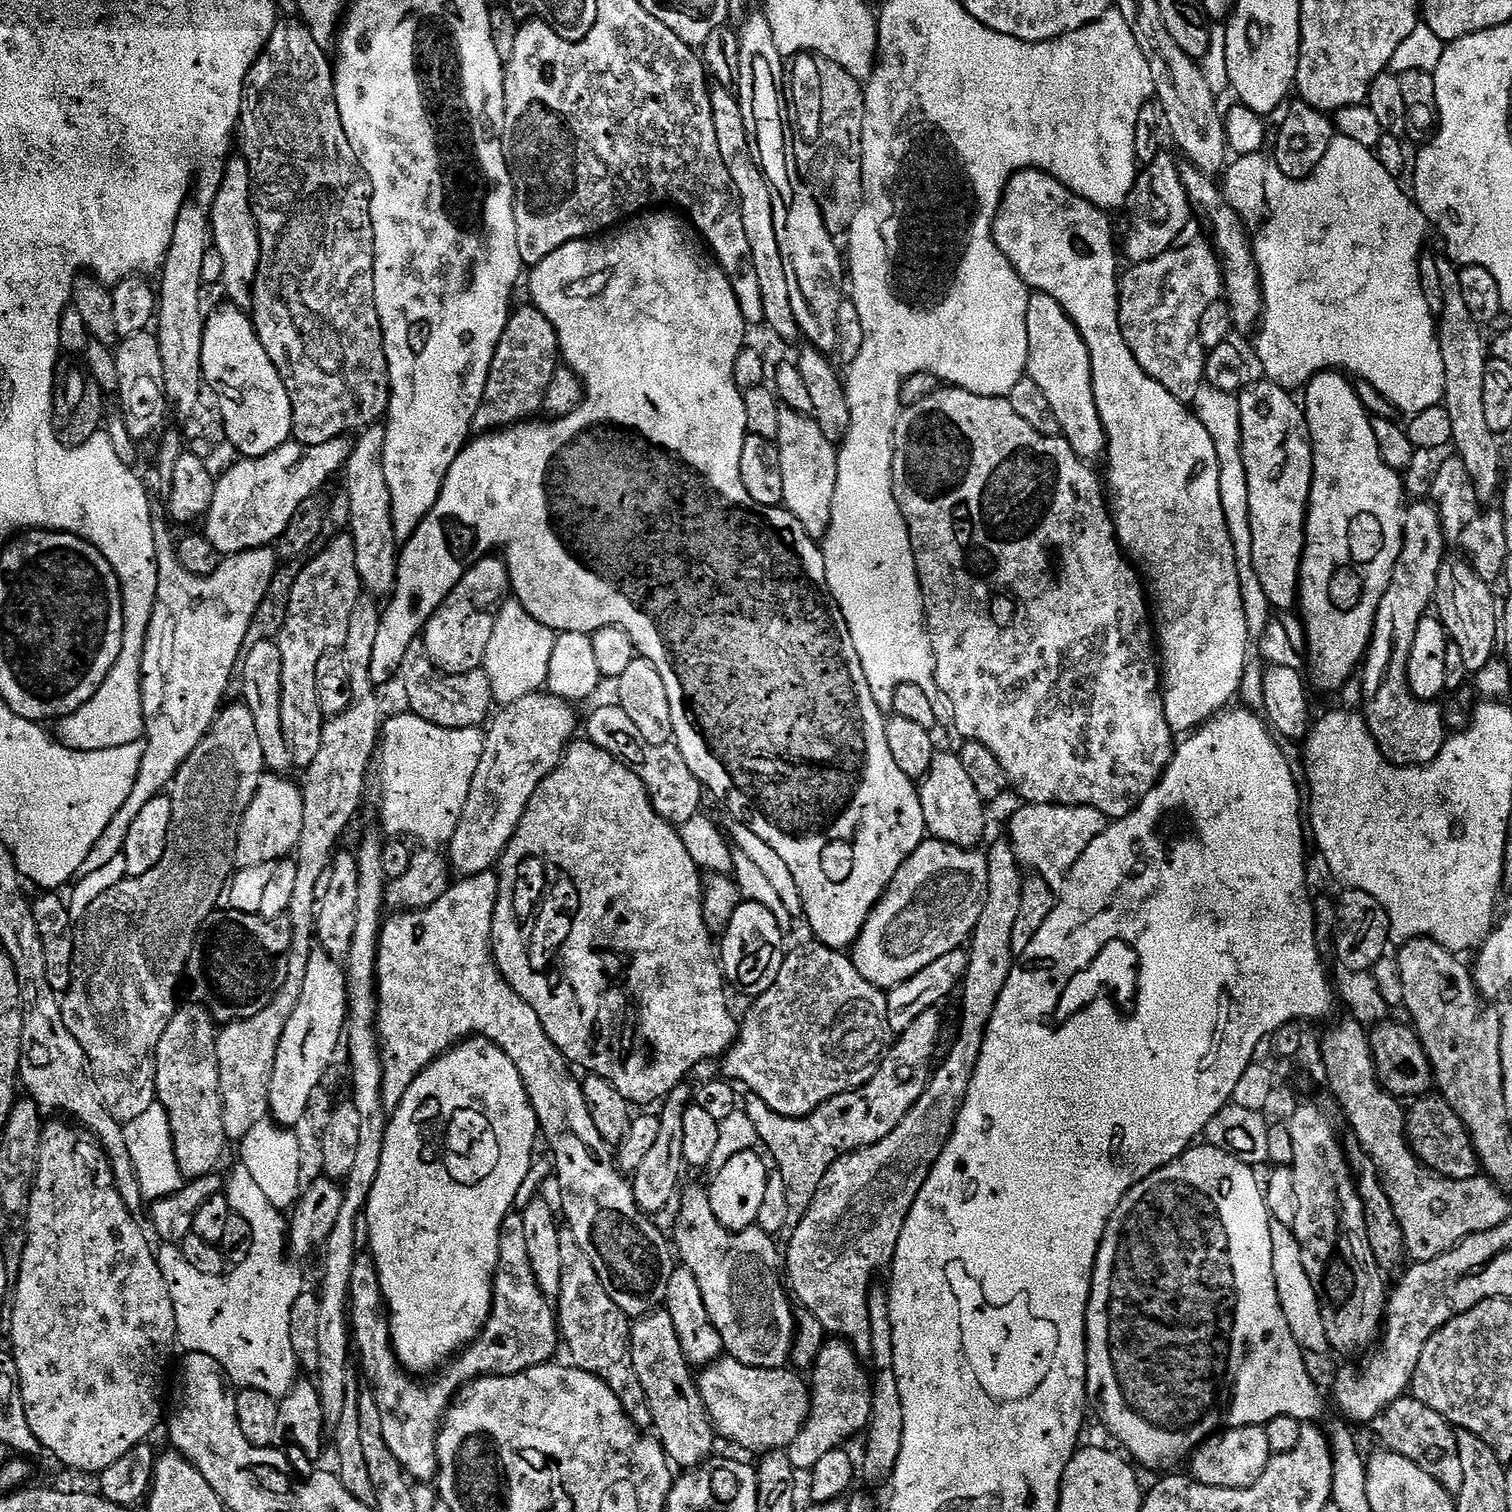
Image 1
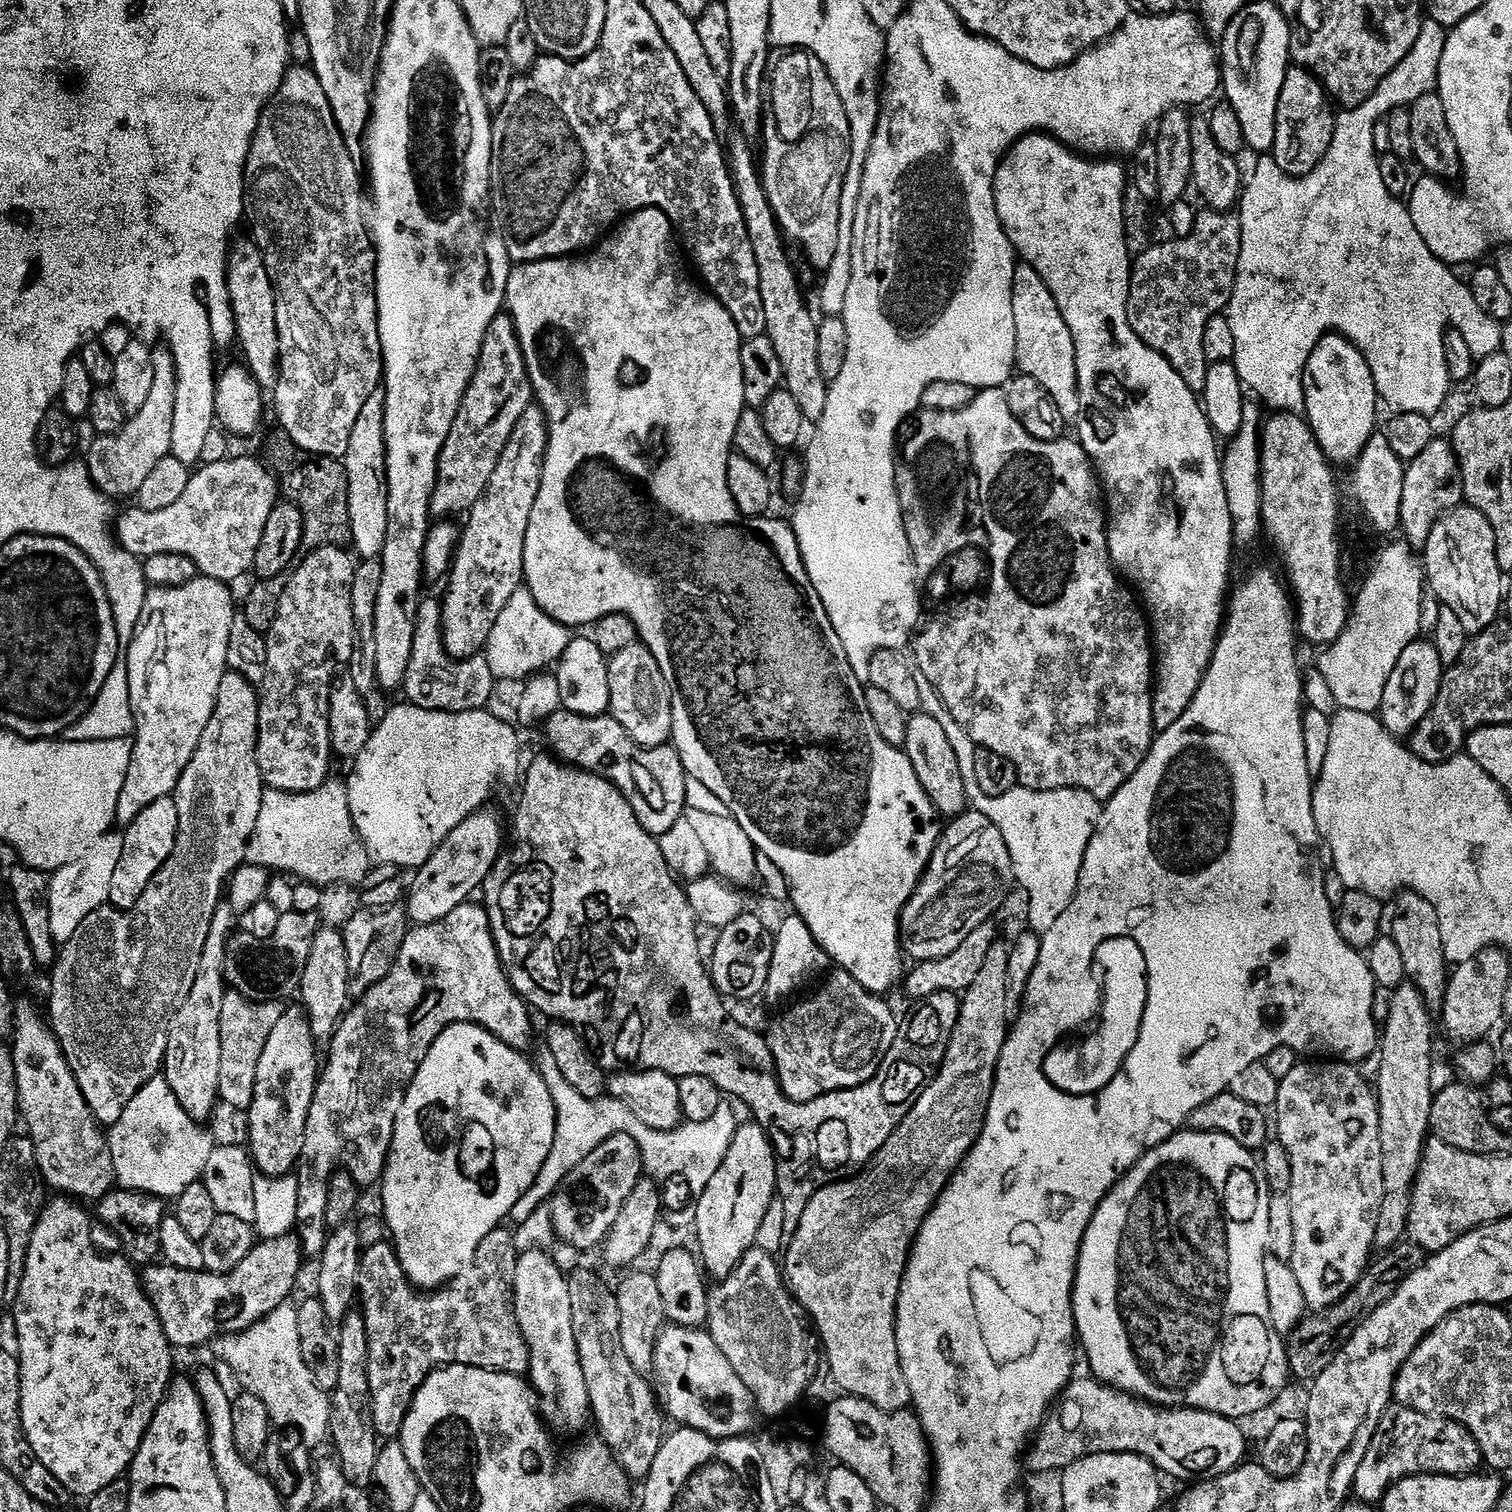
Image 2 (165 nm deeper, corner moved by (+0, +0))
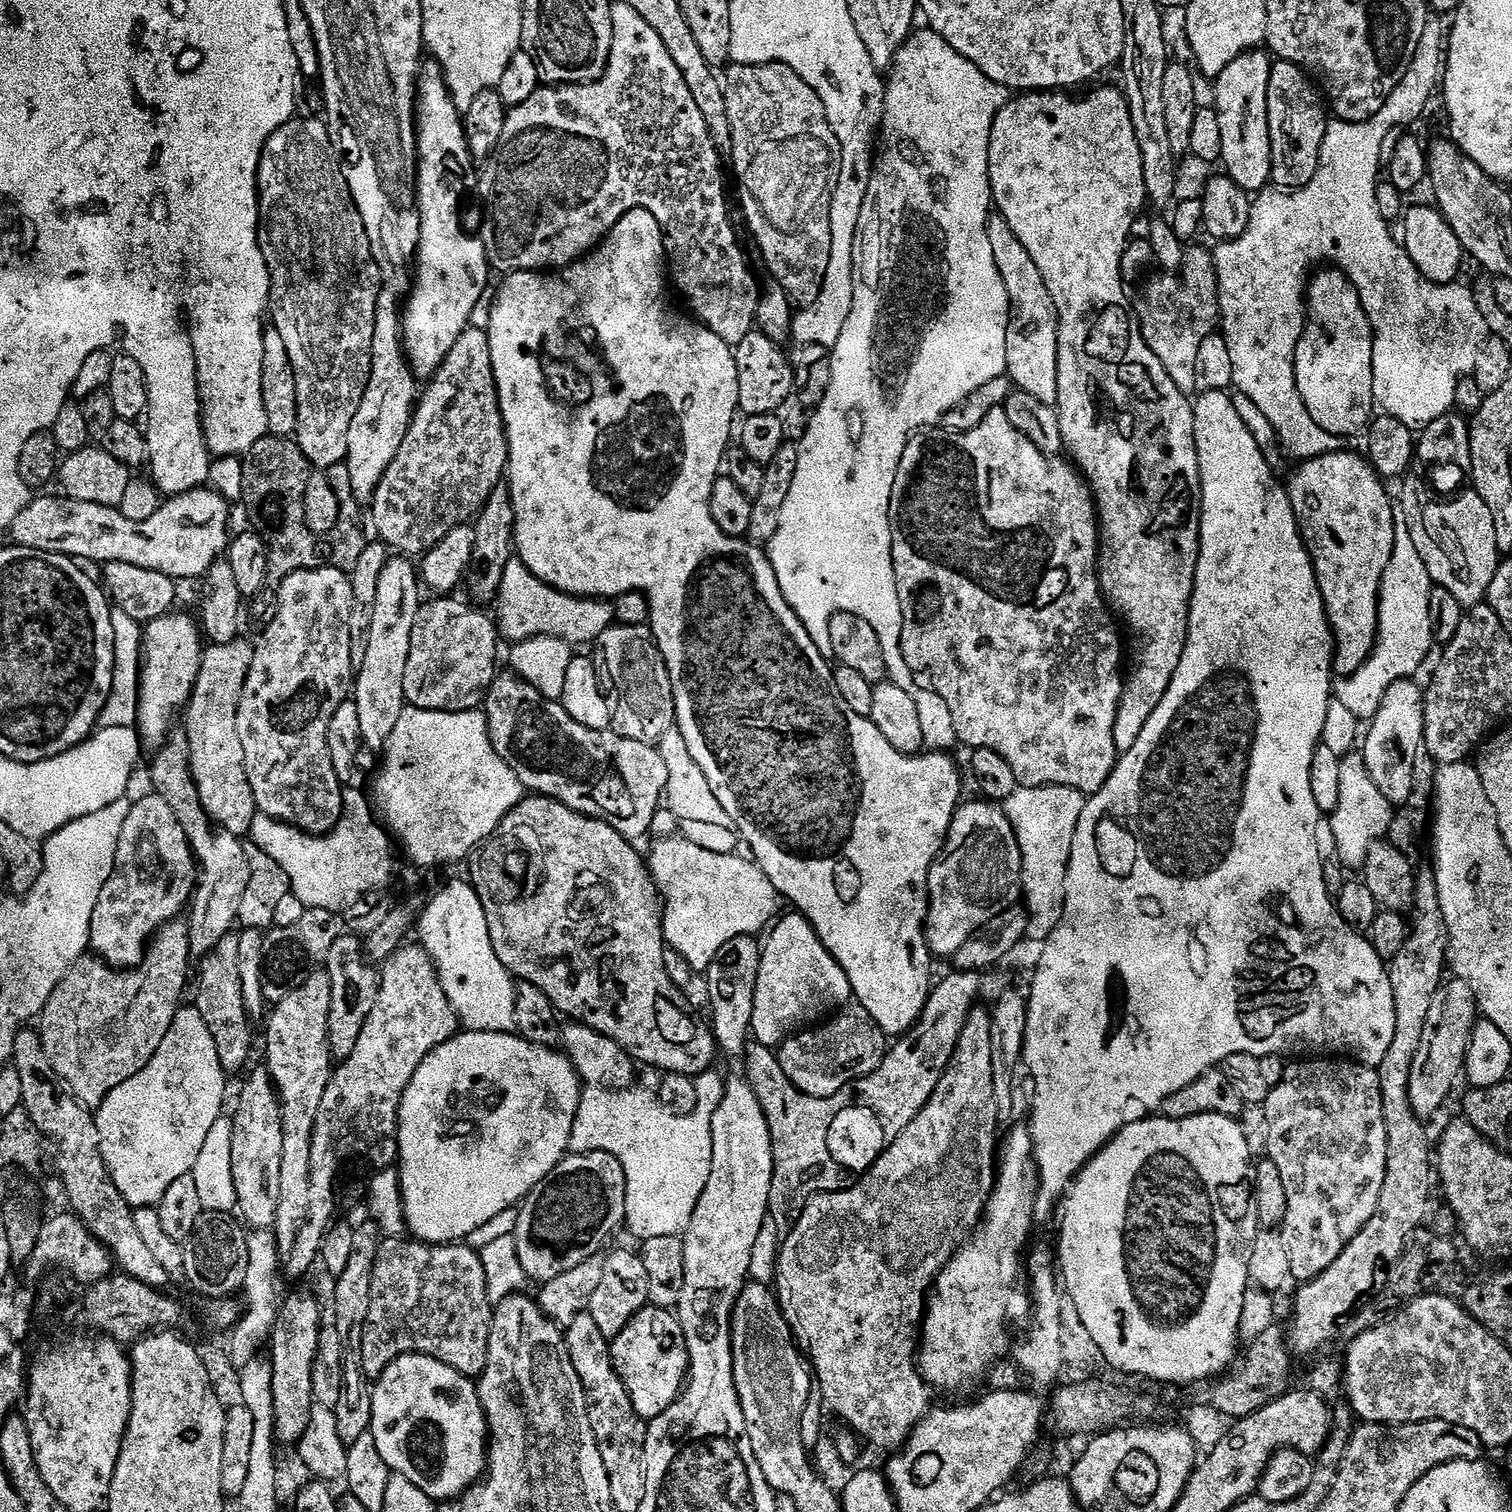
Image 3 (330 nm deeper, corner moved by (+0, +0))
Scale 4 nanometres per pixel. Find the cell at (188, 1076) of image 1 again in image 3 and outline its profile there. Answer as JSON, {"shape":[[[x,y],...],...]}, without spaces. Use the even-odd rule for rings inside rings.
{"shape":[[[169,735],[155,749],[152,760],[152,784],[155,795],[162,797],[174,810],[178,822],[184,828],[188,845],[198,865],[196,891],[190,901],[190,919],[188,933],[192,955],[203,958],[212,951],[212,947],[233,931],[232,926],[239,918],[239,906],[245,893],[248,878],[247,856],[241,837],[230,834],[225,828],[217,826],[212,817],[206,814],[198,798],[196,783],[192,777],[192,751],[188,745],[187,735]]]}

